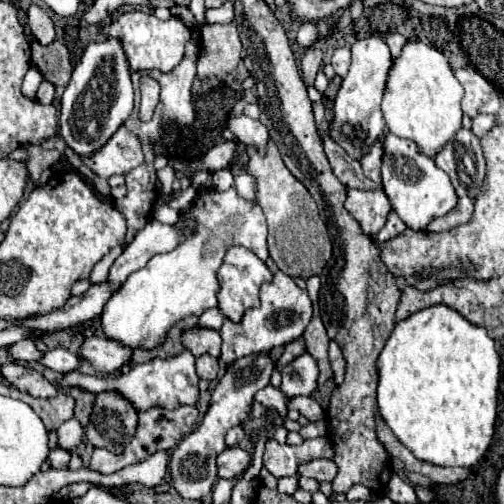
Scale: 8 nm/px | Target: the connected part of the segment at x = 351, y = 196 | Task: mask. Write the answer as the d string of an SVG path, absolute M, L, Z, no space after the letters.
M348 190L344 208L358 220L366 236L376 236L384 226L392 204L384 190Z

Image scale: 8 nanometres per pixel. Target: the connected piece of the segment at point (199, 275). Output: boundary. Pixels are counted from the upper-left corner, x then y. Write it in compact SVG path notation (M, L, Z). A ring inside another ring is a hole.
M210 188L202 190L190 210L190 216L196 218L198 228L194 232L186 230L188 238L178 248L150 258L142 270L130 274L120 290L110 296L100 314L100 328L106 338L118 340L130 350L154 350L164 344L170 328L178 320L184 320L186 316L200 316L204 310L218 306L216 294L220 284L216 272L230 246L242 244L256 252L260 260L268 258L266 216L260 204L240 198L234 188L226 192Z

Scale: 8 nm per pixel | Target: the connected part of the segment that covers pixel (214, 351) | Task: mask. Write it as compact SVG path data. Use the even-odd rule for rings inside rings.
M190 328L184 332L182 336L184 346L194 354L194 356L202 356L202 354L210 354L210 356L220 356L220 346L222 346L222 338L216 330L208 330L208 328Z

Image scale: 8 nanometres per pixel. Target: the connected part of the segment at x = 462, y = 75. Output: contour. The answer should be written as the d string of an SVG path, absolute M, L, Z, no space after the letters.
M472 66L456 70L456 78L464 86L462 110L470 118L478 114L498 114L500 110L500 94L498 90Z

